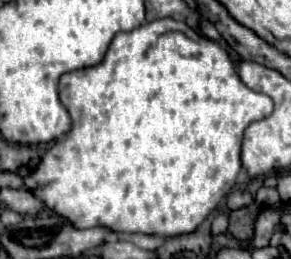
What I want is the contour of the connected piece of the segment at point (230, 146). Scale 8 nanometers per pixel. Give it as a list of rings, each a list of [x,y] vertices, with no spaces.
[[[158,19],[152,23],[140,25],[134,31],[116,33],[102,63],[98,63],[94,67],[64,73],[60,77],[60,101],[72,117],[72,131],[64,137],[64,141],[60,141],[60,145],[54,145],[50,151],[46,151],[38,169],[30,177],[24,179],[26,187],[34,195],[38,195],[46,203],[46,207],[50,207],[58,215],[66,217],[74,227],[88,229],[88,227],[96,227],[96,225],[104,223],[104,227],[112,227],[112,231],[116,231],[116,233],[146,233],[148,235],[148,231],[152,231],[152,235],[164,235],[164,237],[194,231],[208,217],[208,213],[212,209],[216,209],[216,205],[224,199],[228,189],[234,185],[238,171],[242,167],[240,145],[242,145],[244,129],[252,121],[260,121],[260,119],[268,117],[274,109],[274,103],[268,95],[256,93],[240,81],[234,61],[230,59],[230,55],[224,47],[220,47],[216,41],[208,39],[200,31],[188,27],[186,23],[180,23],[174,19]]]

